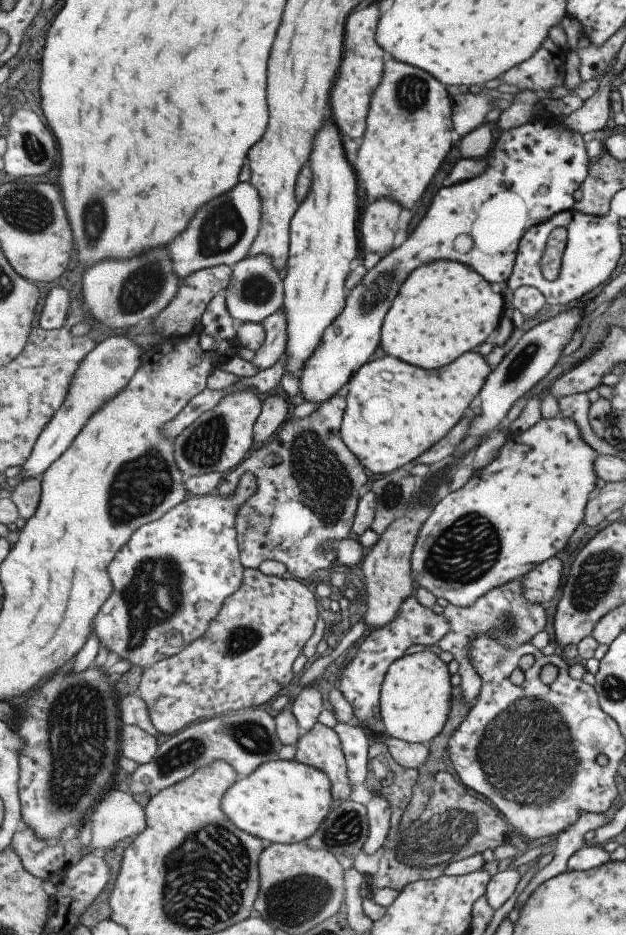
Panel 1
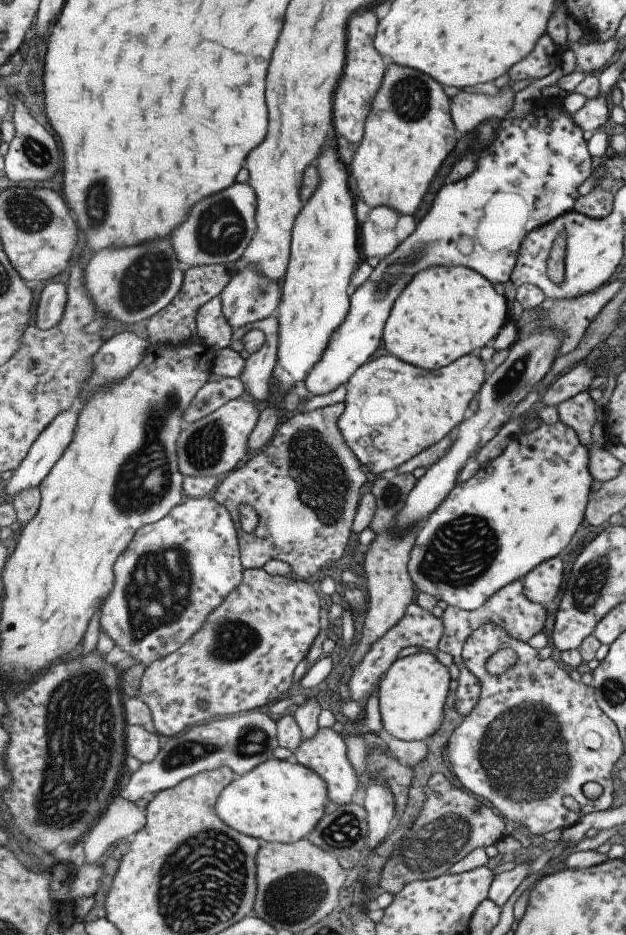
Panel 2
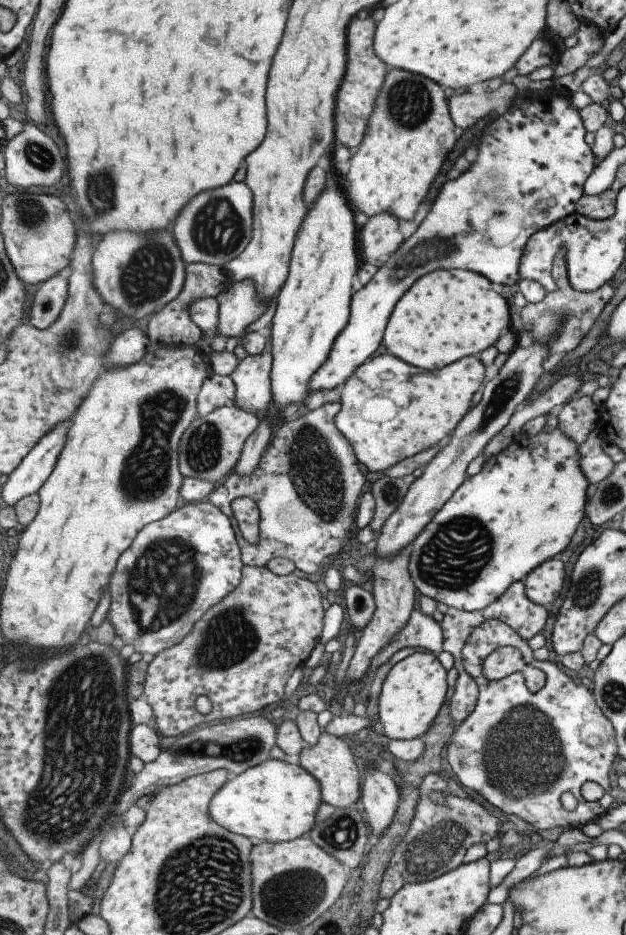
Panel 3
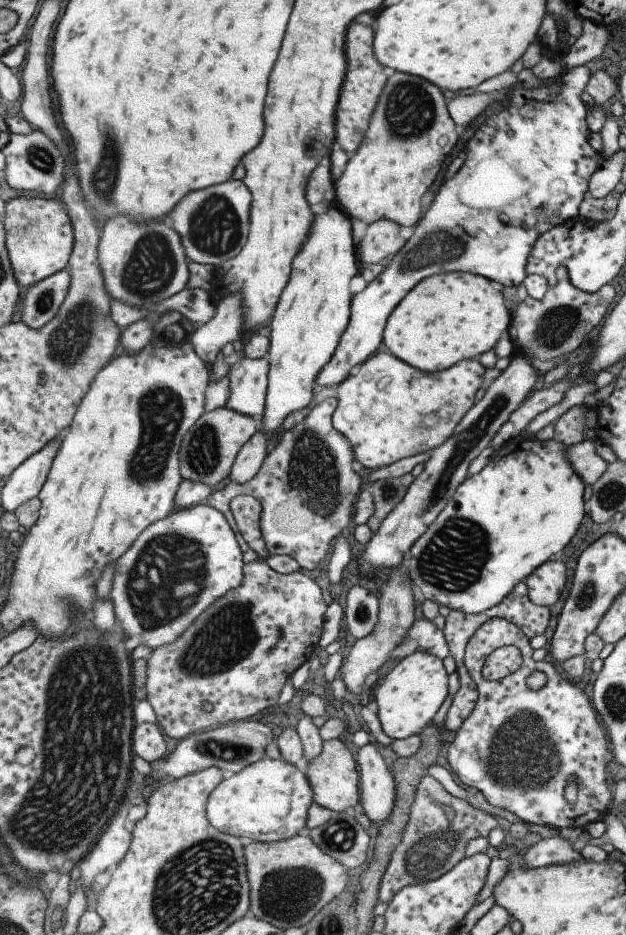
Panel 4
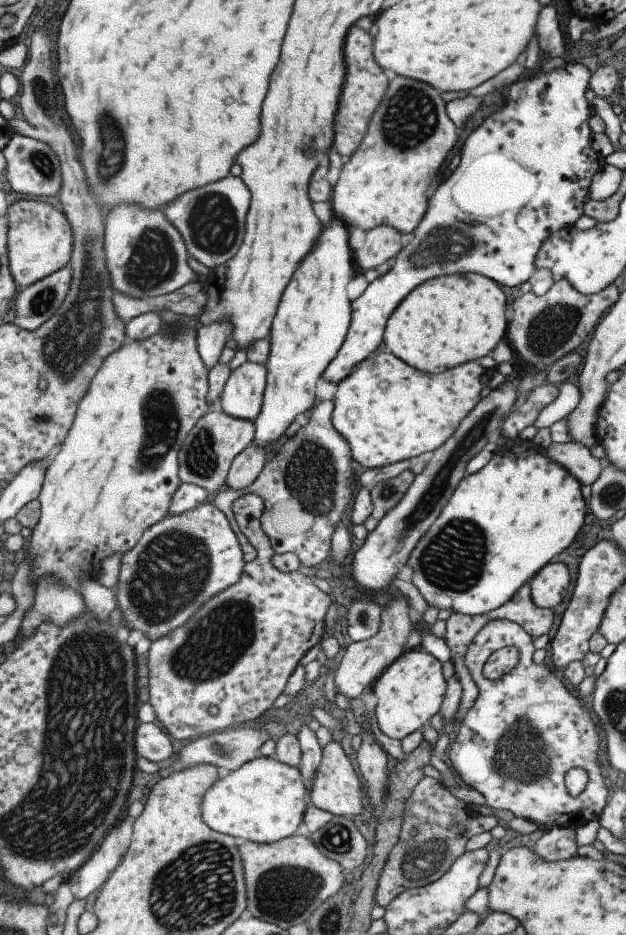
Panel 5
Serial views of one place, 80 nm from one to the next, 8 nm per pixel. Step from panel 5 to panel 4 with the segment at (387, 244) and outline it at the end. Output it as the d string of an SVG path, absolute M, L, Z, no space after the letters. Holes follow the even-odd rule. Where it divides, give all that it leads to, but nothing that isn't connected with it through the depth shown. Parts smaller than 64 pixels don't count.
M381 219L368 225L360 241L360 259L365 265L383 262L397 254L406 240L401 236L401 225L389 219Z

